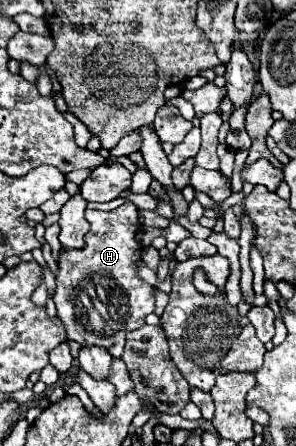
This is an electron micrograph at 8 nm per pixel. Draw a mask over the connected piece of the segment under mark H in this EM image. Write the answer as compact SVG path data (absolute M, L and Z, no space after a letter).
M127 200L111 212L87 210L85 218L91 224L85 246L81 250L61 250L59 254L57 292L53 300L69 340L75 340L83 348L101 346L119 358L125 346L125 334L141 328L145 316L155 310L155 288L137 274L143 250L137 240L137 232L141 230L139 210Z

